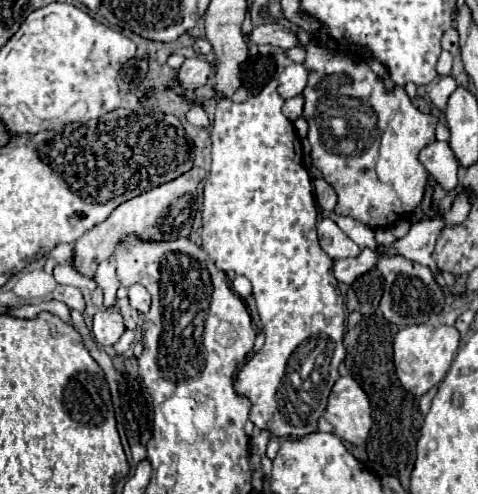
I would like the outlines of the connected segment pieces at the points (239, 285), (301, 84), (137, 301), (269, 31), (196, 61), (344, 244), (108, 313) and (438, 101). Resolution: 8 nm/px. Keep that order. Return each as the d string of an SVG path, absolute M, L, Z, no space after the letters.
M236 277L236 279L232 281L232 287L234 287L234 291L236 291L242 299L248 299L248 297L252 295L252 285L250 285L250 281L248 281L246 277Z
M292 63L290 67L286 67L280 75L278 75L278 93L282 99L290 99L302 93L302 89L306 87L306 79L308 79L308 71L304 69L302 63Z
M132 285L130 293L128 293L128 299L130 299L130 305L136 311L148 313L148 309L150 309L150 293L142 285Z
M264 23L264 25L254 27L250 31L248 39L254 45L274 45L274 47L282 47L282 49L290 49L290 47L298 45L296 35L278 23Z
M190 57L182 63L182 67L176 71L176 83L182 89L196 89L208 83L208 77L212 75L214 63L208 65L204 57Z
M328 217L318 223L318 239L320 239L320 247L332 259L346 259L360 255L360 247Z
M112 307L112 309L102 309L102 311L98 311L96 315L94 315L94 329L92 329L92 333L94 333L94 337L96 337L96 341L100 343L100 345L114 345L118 339L120 339L120 335L124 333L124 321L122 321L122 315L118 313L118 309L116 307Z
M446 75L446 77L440 77L434 85L432 85L432 89L430 89L430 101L438 107L438 109L444 109L444 105L446 105L446 101L448 101L448 97L452 95L452 91L456 89L456 81L454 81L454 77L452 75Z

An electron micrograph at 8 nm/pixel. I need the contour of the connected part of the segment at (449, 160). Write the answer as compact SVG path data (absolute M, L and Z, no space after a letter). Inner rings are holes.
M434 141L426 145L420 151L420 163L426 167L430 177L444 185L444 189L454 189L456 187L456 173L458 173L458 161L446 141Z

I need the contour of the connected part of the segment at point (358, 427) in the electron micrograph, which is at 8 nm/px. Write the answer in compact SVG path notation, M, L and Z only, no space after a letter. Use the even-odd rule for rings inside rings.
M338 377L330 391L324 419L334 427L340 439L352 445L362 445L366 441L372 427L370 401L352 377Z

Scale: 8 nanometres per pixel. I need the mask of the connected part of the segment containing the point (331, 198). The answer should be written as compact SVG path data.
M314 179L314 193L316 193L316 201L322 211L326 213L334 211L338 197L336 197L336 191L324 179Z

